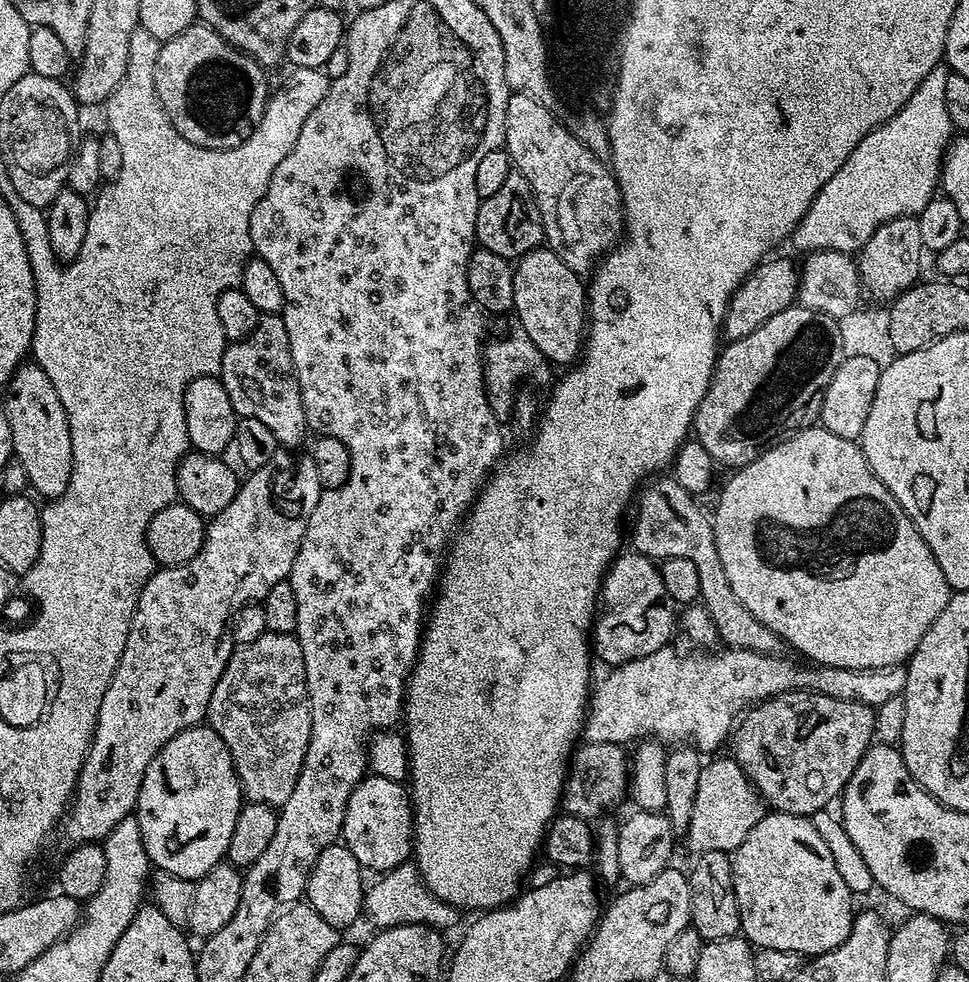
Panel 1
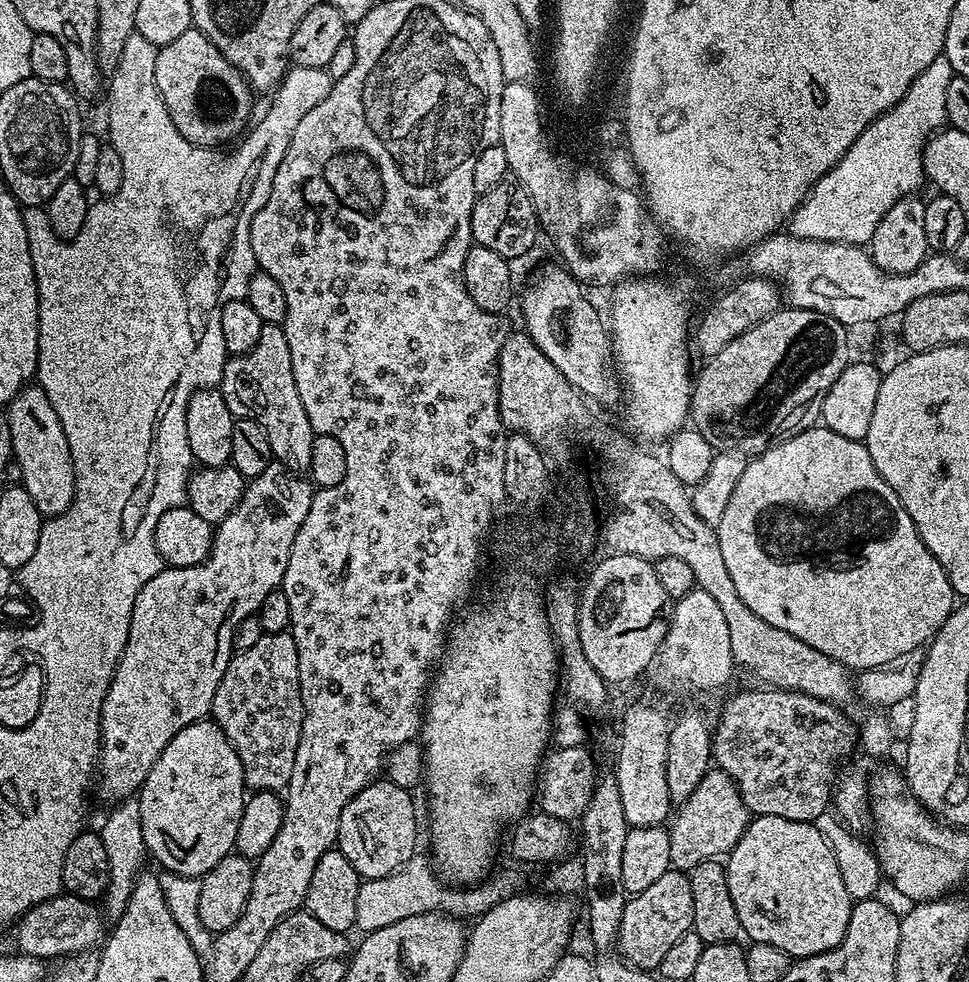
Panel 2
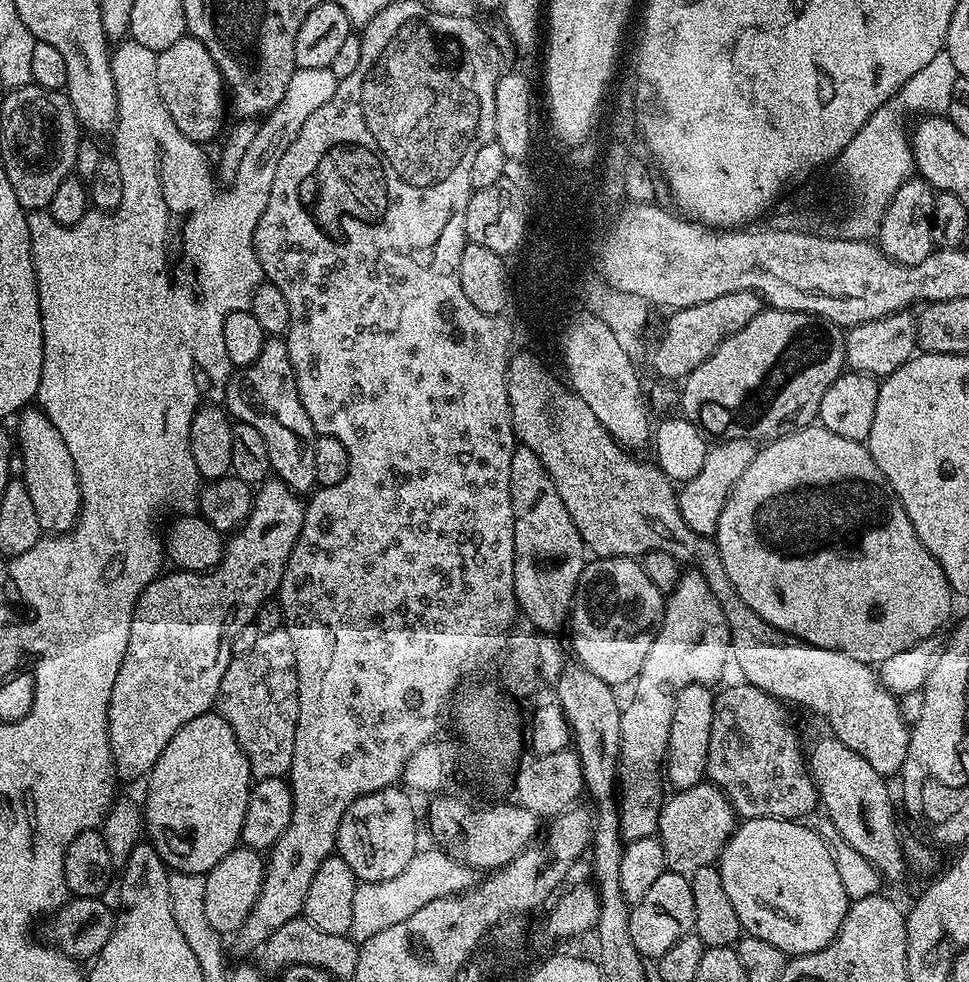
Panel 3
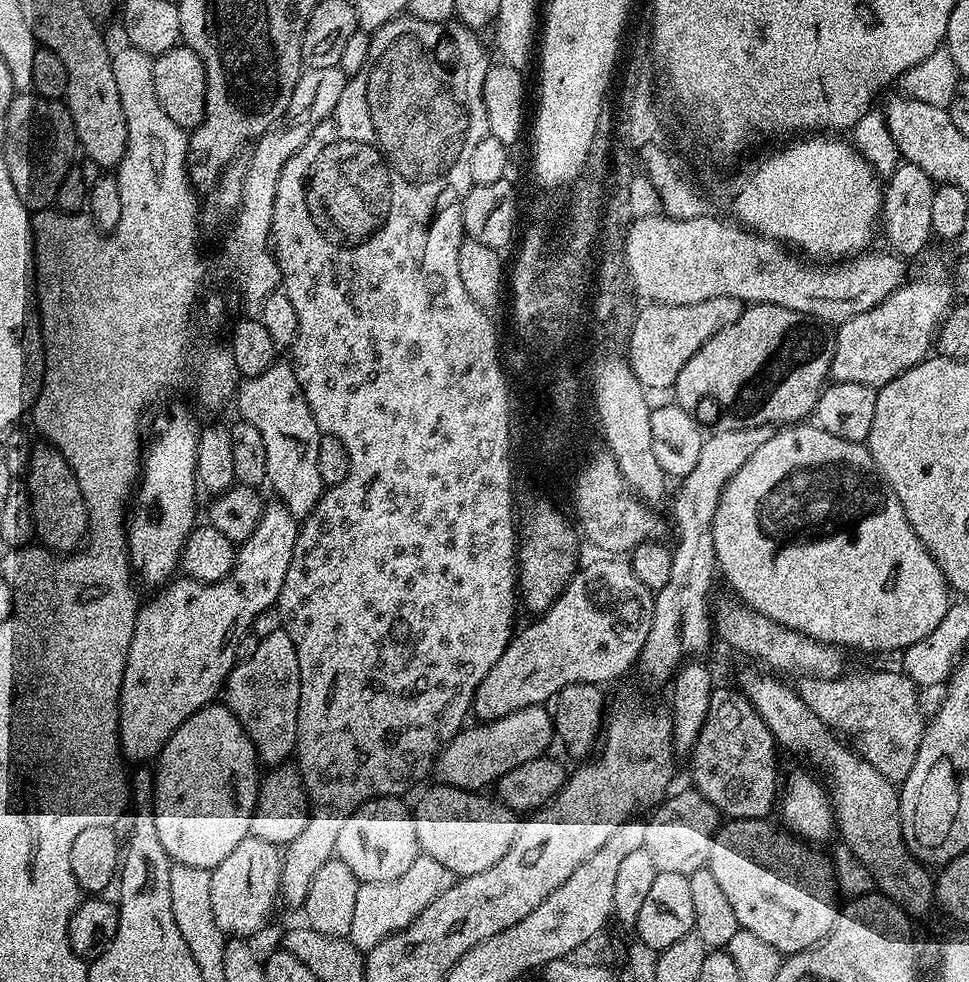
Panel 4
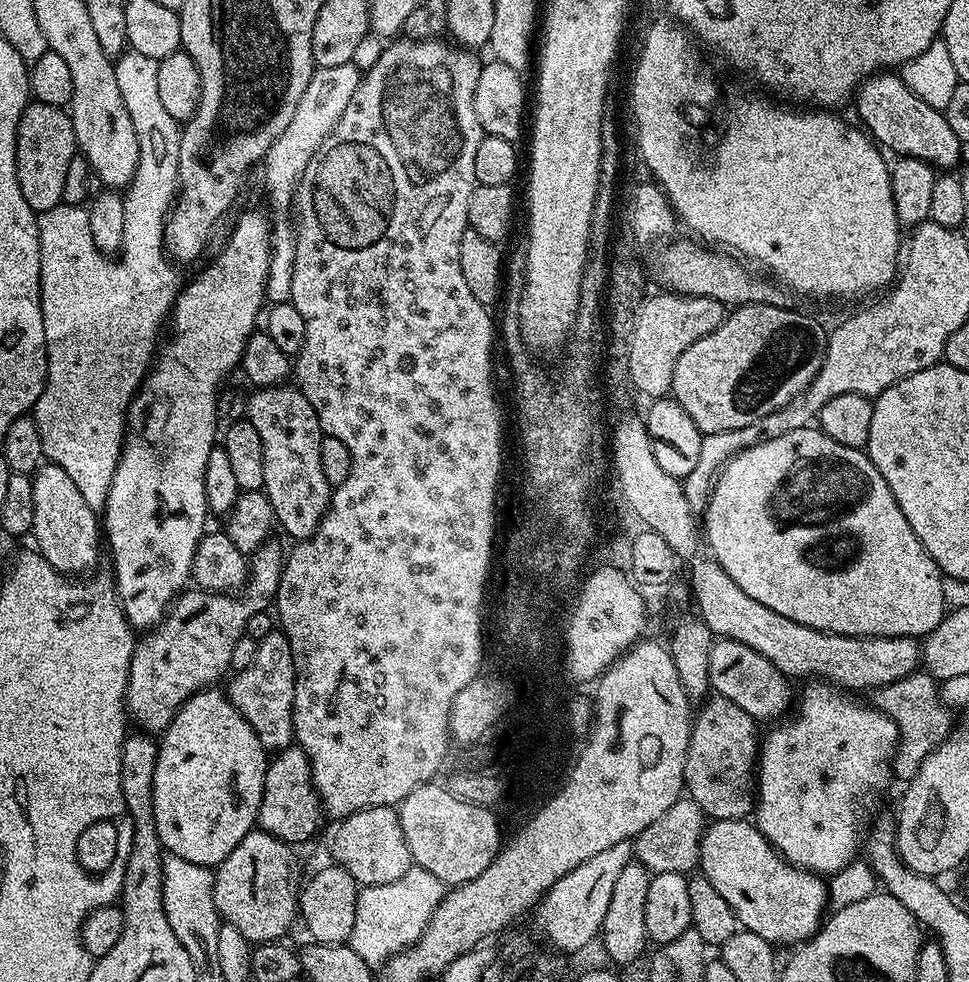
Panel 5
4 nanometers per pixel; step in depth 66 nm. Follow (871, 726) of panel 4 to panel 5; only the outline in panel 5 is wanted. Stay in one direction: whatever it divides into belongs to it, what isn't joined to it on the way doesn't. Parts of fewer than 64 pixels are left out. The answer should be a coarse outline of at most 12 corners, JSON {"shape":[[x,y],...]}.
{"shape":[[923,670],[875,689],[898,726],[891,763],[910,781],[952,731],[953,713]]}

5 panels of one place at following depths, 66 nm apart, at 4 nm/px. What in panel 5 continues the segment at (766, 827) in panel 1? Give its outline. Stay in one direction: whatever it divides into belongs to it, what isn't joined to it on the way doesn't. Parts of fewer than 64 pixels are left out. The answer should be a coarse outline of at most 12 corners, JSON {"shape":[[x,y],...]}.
{"shape":[[709,823],[699,871],[773,946],[816,935],[828,885],[755,823]]}

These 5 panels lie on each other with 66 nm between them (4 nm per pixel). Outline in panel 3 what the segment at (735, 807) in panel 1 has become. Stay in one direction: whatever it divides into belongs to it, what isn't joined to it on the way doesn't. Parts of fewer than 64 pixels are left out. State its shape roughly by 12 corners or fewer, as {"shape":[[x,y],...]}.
{"shape":[[711,782],[660,806],[658,838],[669,872],[715,865],[738,827]]}

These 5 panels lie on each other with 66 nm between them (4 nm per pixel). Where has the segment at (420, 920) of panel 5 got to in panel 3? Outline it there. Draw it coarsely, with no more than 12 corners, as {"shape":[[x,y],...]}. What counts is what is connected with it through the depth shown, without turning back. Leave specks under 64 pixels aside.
{"shape":[[439,847],[386,882],[357,883],[350,921],[363,942],[478,883]]}

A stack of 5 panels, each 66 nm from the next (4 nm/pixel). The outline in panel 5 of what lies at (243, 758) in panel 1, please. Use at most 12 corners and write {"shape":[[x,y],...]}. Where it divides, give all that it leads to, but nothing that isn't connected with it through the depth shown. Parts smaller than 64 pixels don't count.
{"shape":[[283,631],[259,641],[226,695],[265,750],[294,740],[296,658]]}

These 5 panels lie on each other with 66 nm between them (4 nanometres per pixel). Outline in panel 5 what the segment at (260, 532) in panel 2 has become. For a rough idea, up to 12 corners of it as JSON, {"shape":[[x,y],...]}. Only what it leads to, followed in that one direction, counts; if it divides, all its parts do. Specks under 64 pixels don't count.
{"shape":[[285,549],[251,557],[246,593],[185,590],[132,651],[126,712],[162,734],[230,668],[276,599]]}

